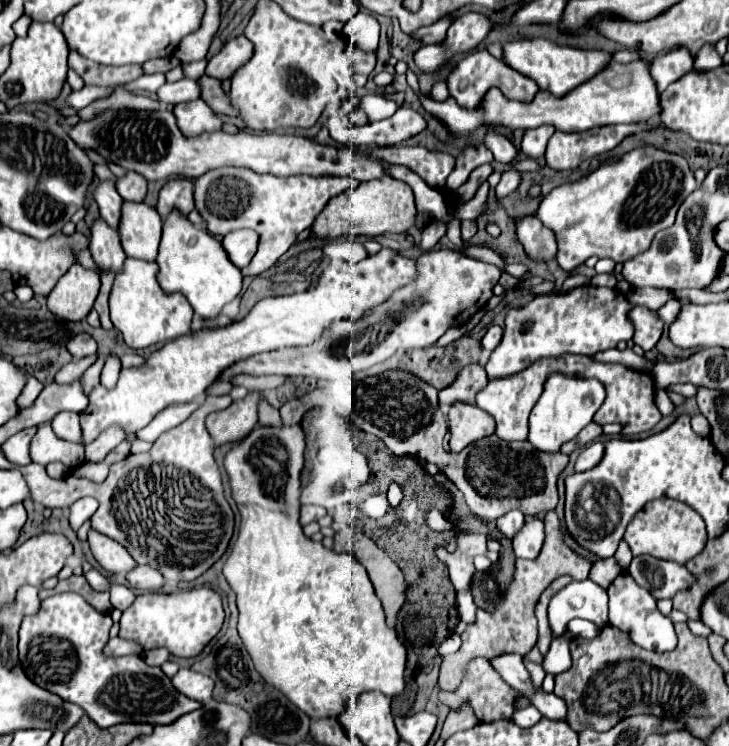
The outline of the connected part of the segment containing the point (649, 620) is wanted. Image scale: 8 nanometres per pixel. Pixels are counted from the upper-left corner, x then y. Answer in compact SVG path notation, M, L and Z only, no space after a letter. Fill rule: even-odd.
M625 574L625 582L621 584L619 578L607 588L609 594L609 622L621 630L629 634L629 640L645 650L655 650L655 652L669 652L677 646L677 636L673 630L673 622L663 616L657 610L655 598L649 594L649 590L641 588L635 584L635 580Z

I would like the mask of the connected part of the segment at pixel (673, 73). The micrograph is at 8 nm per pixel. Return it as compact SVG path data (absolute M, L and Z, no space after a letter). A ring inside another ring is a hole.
M675 48L667 54L659 54L651 62L651 76L657 82L659 92L663 92L671 82L679 80L693 68L693 56L687 48Z

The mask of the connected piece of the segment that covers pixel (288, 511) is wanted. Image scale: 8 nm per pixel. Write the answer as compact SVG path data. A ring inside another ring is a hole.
M257 424L239 444L235 444L223 460L223 466L229 474L229 486L231 486L231 496L237 504L237 508L241 510L241 524L239 524L239 536L235 540L235 546L231 550L231 556L227 558L225 566L223 566L223 574L229 582L229 586L235 590L237 594L237 608L239 608L239 636L245 644L245 650L249 652L253 666L257 668L257 672L263 676L263 680L267 684L271 684L273 688L277 688L279 692L283 692L287 696L287 700L291 704L295 704L297 708L301 708L309 718L319 720L319 718L327 718L333 716L337 718L343 712L345 700L349 700L349 696L355 696L359 692L369 692L369 690L379 690L385 696L397 696L403 692L405 688L405 680L403 680L403 672L405 672L405 662L407 662L407 652L405 646L397 640L397 634L393 628L389 628L385 624L385 614L381 608L381 602L377 600L371 580L365 574L365 568L355 560L355 556L347 554L347 552L333 552L329 548L323 548L321 542L313 542L311 538L307 538L301 530L299 524L299 494L301 494L301 482L299 482L299 474L303 468L303 450L305 450L305 440L303 440L303 430L301 426L261 426Z

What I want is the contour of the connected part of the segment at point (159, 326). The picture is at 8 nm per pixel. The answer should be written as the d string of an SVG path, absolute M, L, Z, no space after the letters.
M125 258L121 272L115 274L115 282L109 294L109 316L113 326L121 332L123 340L131 348L147 348L151 344L173 340L189 334L193 308L179 292L167 294L157 282L157 264L139 258Z

